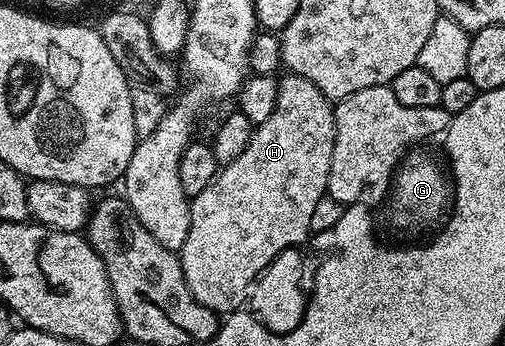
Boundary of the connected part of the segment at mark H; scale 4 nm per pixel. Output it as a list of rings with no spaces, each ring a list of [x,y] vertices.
[[[281,75],[274,114],[270,114],[266,122],[253,127],[250,146],[242,150],[241,156],[223,165],[202,194],[191,197],[190,234],[186,234],[186,242],[178,255],[190,294],[194,294],[198,303],[217,314],[243,309],[253,282],[266,271],[270,262],[274,262],[274,258],[278,258],[278,254],[287,248],[300,248],[307,236],[309,239],[314,206],[318,206],[318,198],[325,196],[328,191],[335,133],[333,101],[326,99],[314,82],[301,76]]]

